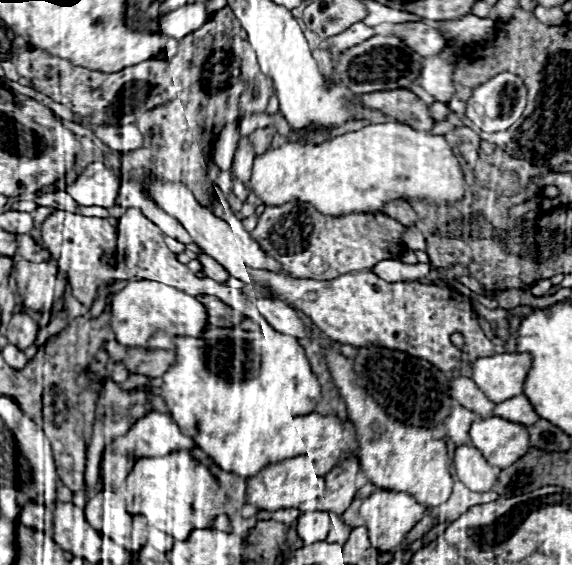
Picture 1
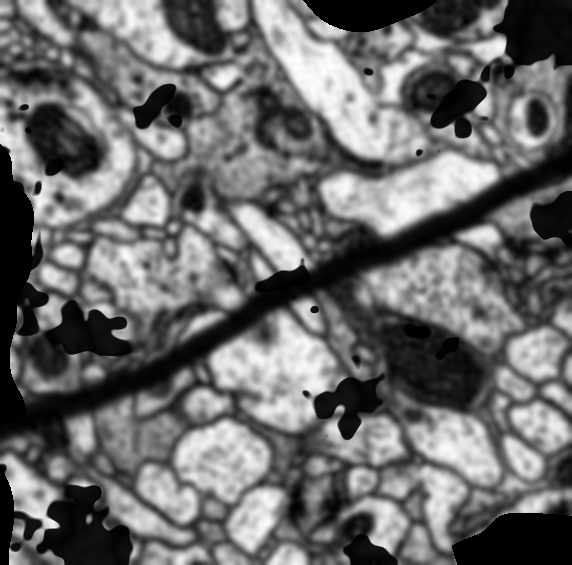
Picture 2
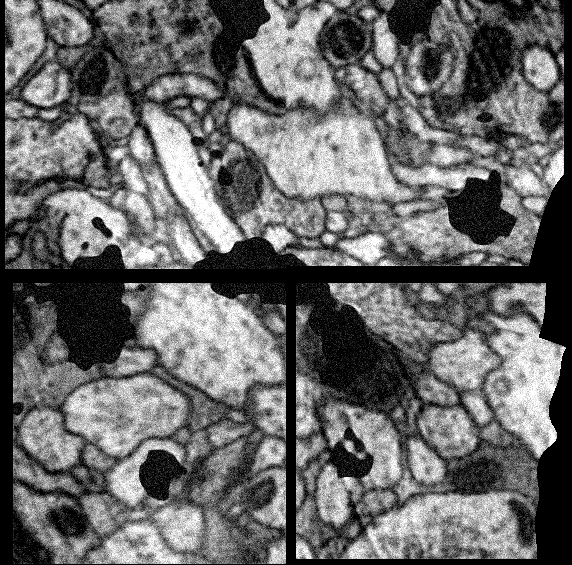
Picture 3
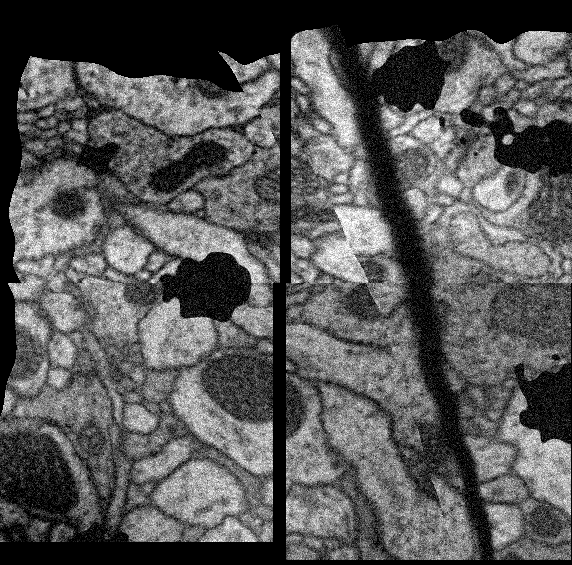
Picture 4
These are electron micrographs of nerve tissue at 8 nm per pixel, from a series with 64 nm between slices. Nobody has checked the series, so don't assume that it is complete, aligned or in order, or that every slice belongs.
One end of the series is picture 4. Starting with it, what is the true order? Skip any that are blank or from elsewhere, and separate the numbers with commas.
4, 1, 2, 3

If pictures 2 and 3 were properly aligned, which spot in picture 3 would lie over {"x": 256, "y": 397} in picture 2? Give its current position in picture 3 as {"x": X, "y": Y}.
{"x": 178, "y": 358}

